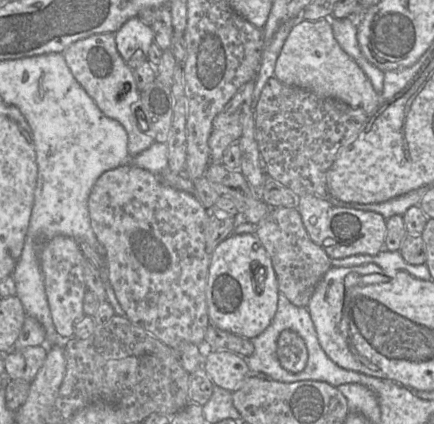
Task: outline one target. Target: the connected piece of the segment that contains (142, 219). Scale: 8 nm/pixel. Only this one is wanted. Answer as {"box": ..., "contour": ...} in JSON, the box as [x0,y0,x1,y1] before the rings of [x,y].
{"box":[88,165,211,348],"contour":[[[124,165],[108,170],[99,176],[89,194],[88,209],[91,227],[98,242],[103,246],[106,252],[106,270],[110,284],[119,304],[125,311],[126,317],[132,323],[143,328],[170,348],[177,346],[181,342],[189,342],[196,345],[203,344],[206,330],[210,325],[206,300],[206,287],[211,255],[206,251],[204,237],[204,229],[206,220],[209,217],[209,212],[201,204],[195,194],[175,189],[163,183],[160,176],[156,176],[150,171],[133,165]]]}

